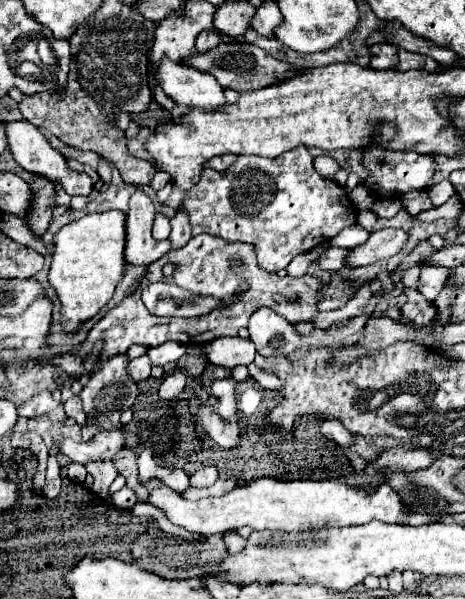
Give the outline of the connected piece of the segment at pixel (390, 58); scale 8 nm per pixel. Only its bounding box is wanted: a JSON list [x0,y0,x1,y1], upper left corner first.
[371,44,399,70]

